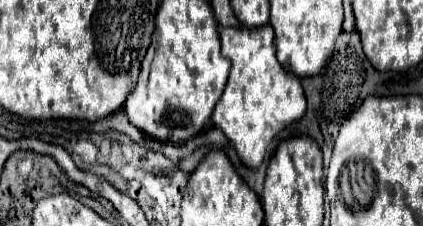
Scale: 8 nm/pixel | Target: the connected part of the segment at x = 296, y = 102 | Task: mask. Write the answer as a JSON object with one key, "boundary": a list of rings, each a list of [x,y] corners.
{"boundary":[[[271,25],[255,27],[255,29],[247,29],[247,27],[221,29],[221,55],[231,61],[231,71],[229,71],[229,81],[227,81],[225,93],[215,107],[213,125],[219,127],[227,135],[227,139],[235,145],[235,151],[237,151],[241,163],[249,169],[257,169],[261,165],[265,149],[273,141],[273,137],[305,115],[307,101],[305,101],[305,95],[303,95],[303,87],[301,87],[301,81],[295,75],[291,75],[277,61]]]}

